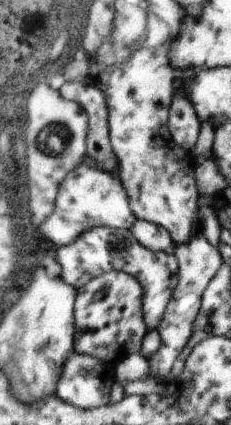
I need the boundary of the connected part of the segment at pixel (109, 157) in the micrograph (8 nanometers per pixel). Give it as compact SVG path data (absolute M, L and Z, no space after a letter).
M65 83L61 87L61 95L67 101L77 103L85 115L87 115L87 157L91 157L99 169L113 171L119 175L117 159L113 155L111 143L109 143L109 115L107 115L107 103L103 91L87 83Z

